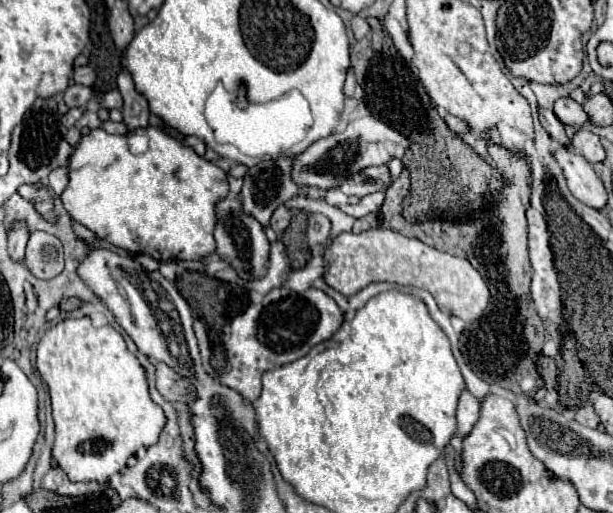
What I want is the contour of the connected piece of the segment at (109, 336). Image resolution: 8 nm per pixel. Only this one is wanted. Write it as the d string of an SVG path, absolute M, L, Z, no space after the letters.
M90 317L60 321L56 327L48 329L38 343L36 369L48 385L52 401L52 417L56 425L52 459L60 469L64 469L70 481L106 483L110 475L118 473L126 465L130 455L134 455L140 447L148 447L158 441L166 423L164 411L150 399L146 373L138 359L126 349L122 335L110 325L94 327Z

